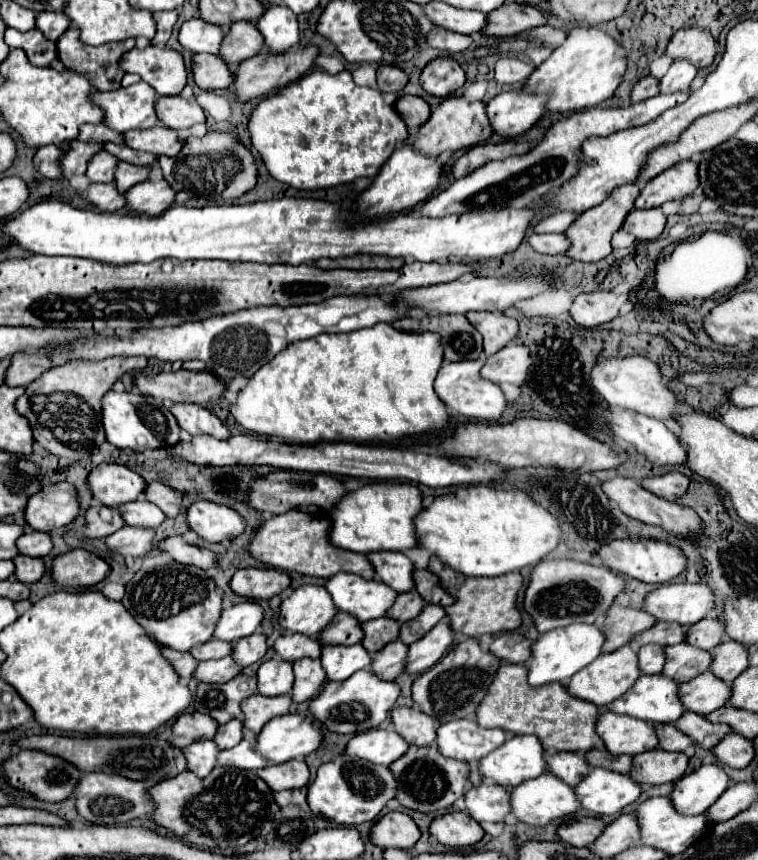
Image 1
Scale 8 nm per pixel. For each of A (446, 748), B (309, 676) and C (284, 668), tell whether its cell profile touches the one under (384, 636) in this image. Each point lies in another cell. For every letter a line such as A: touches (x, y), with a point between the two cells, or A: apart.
A: apart
B: apart
C: apart

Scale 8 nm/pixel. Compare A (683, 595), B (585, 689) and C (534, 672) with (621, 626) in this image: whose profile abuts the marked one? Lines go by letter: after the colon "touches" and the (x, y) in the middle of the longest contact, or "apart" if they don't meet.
A: touches (650, 614)
B: touches (616, 649)
C: touches (603, 637)

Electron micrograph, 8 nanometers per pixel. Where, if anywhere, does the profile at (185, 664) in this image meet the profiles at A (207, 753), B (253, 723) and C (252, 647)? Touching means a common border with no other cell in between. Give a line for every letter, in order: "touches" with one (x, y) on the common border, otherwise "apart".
A: apart
B: apart
C: apart

